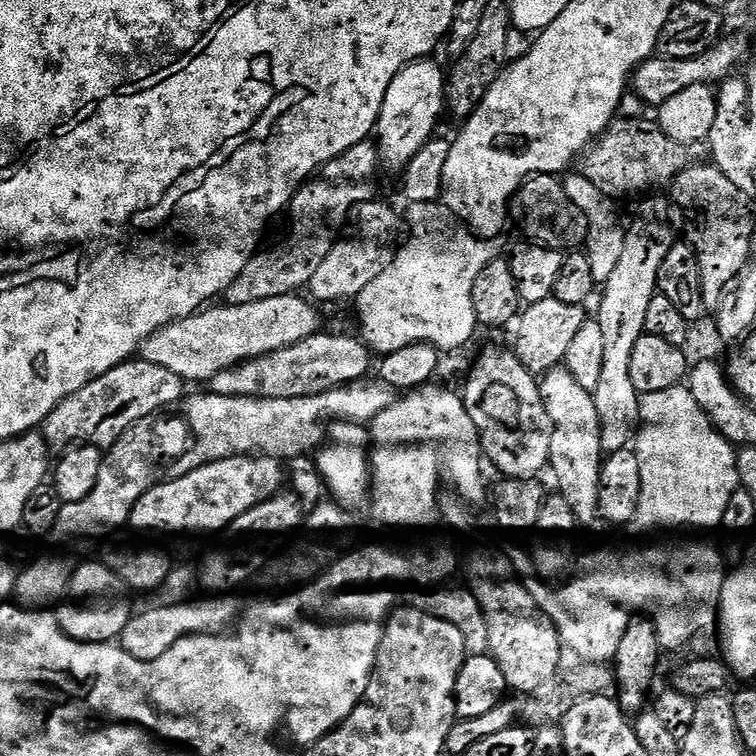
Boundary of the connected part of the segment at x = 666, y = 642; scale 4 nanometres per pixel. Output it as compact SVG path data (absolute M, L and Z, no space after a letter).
M688 536L673 544L648 544L639 548L632 544L617 552L604 552L600 561L589 572L560 588L556 596L546 603L549 618L556 624L557 632L565 649L573 651L586 664L608 664L615 661L618 646L637 614L647 614L660 639L661 649L684 648L703 628L715 629L720 614L720 595L726 579L725 557L712 544Z

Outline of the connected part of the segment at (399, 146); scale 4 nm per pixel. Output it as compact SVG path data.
M425 58L406 65L396 75L394 82L390 82L390 90L386 90L374 136L381 157L387 163L389 160L397 170L405 169L424 144L433 138L437 131L436 123L440 120L440 111L445 111L446 72L434 61L435 59Z

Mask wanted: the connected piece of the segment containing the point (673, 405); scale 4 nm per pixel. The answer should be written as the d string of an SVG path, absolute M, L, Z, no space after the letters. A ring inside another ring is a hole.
M688 386L671 388L670 390L658 390L657 392L645 392L640 398L640 431L634 440L634 451L638 454L638 462L642 470L642 494L640 495L640 505L636 511L636 518L632 521L631 531L641 532L644 536L656 536L659 532L704 532L707 528L719 529L724 523L726 506L730 498L736 492L740 482L738 466L736 465L738 452L733 443L727 440L720 432L717 432L697 399L691 394Z

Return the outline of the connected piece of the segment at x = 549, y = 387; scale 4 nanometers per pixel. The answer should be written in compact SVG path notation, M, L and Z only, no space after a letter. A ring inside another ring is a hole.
M567 366L551 368L545 372L539 386L544 405L550 414L550 422L554 422L550 472L556 475L555 487L570 502L577 521L581 525L591 526L596 517L600 516L600 472L605 462L594 395L586 390L586 386L582 386L582 382L578 382L578 378L574 378Z

